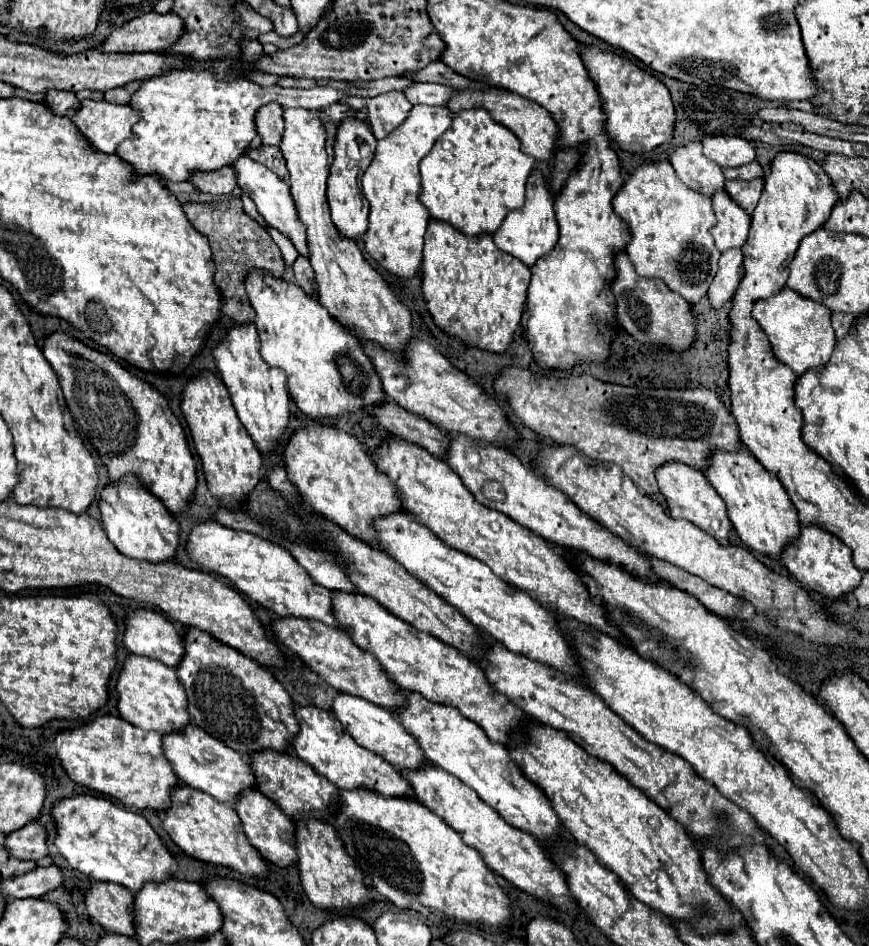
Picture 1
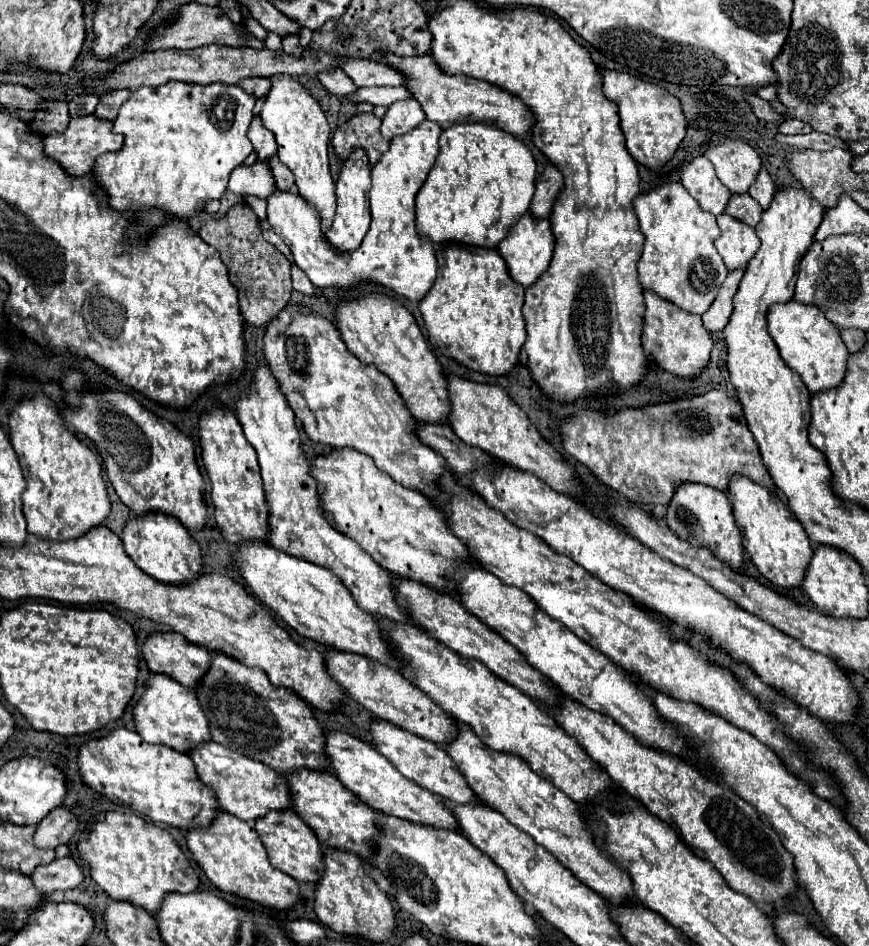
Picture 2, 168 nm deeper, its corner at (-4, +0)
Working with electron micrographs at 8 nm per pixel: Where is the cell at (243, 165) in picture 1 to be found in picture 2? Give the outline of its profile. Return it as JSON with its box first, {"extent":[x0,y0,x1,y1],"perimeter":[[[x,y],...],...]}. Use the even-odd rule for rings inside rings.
{"extent":[267,120,439,302],"perimeter":[[[425,120],[409,134],[395,136],[391,140],[389,150],[371,170],[371,228],[361,246],[351,254],[337,253],[323,240],[321,216],[305,198],[281,190],[267,198],[267,222],[273,226],[275,234],[281,236],[281,240],[289,246],[291,254],[295,256],[295,264],[315,286],[351,290],[365,282],[371,282],[385,286],[411,302],[423,300],[437,278],[437,260],[433,244],[421,240],[415,230],[415,196],[423,186],[427,174],[435,166],[435,158],[439,154],[439,136],[439,124]]]}

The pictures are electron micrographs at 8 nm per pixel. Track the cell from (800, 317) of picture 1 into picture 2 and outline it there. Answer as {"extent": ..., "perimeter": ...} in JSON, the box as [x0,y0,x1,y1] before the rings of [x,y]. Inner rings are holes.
{"extent":[767,300,849,394],"perimeter":[[[791,300],[787,304],[771,306],[767,320],[769,320],[769,334],[775,340],[781,358],[787,362],[791,370],[795,370],[801,376],[801,380],[805,382],[811,394],[817,394],[821,390],[831,390],[843,382],[849,352],[835,324],[831,324],[823,316],[823,312],[819,312],[819,308],[803,306]]]}

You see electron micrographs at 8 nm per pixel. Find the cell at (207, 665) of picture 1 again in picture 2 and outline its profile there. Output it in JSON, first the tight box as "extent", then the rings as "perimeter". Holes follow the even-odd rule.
{"extent":[195,654,329,774],"perimeter":[[[213,654],[211,668],[195,692],[209,724],[213,724],[209,730],[215,742],[251,760],[259,760],[279,774],[291,774],[299,768],[329,770],[327,756],[323,756],[323,730],[313,710],[293,690],[273,686],[263,670],[249,668],[223,654]]]}

